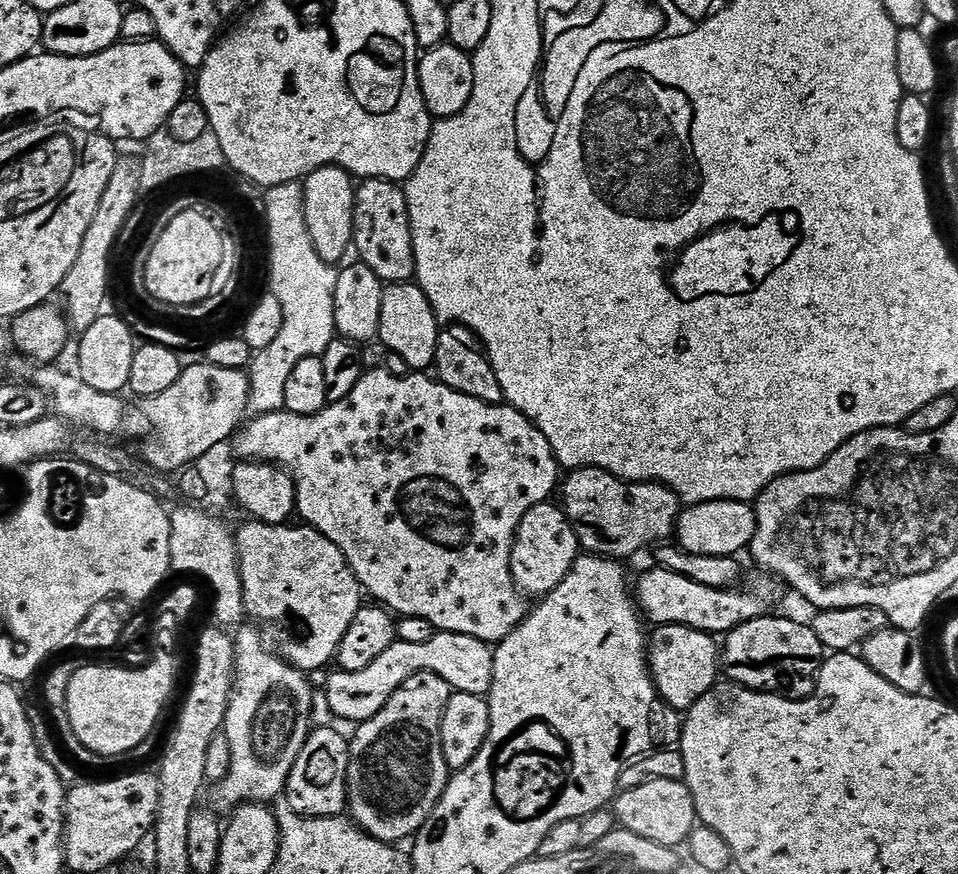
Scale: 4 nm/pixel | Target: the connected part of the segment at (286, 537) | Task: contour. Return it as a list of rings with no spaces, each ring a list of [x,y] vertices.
[[[247,522],[235,529],[236,565],[240,568],[242,590],[244,591],[244,611],[249,617],[269,624],[276,631],[275,651],[281,660],[305,674],[313,674],[319,668],[330,665],[336,659],[336,651],[354,622],[354,614],[362,607],[360,581],[353,574],[348,560],[323,536],[307,526],[292,528],[288,524],[261,524]]]

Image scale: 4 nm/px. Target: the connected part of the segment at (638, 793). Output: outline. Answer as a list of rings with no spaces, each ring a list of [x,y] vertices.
[[[651,780],[637,788],[623,789],[615,797],[614,811],[619,827],[673,849],[679,849],[698,826],[696,803],[683,780]]]

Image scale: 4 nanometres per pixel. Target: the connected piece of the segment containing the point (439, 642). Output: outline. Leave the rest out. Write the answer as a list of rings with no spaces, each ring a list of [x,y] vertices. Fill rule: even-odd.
[[[436,632],[428,642],[406,642],[397,639],[396,643],[385,650],[379,658],[374,658],[366,670],[353,672],[333,671],[334,674],[326,683],[330,707],[337,721],[356,720],[363,722],[374,718],[386,702],[414,674],[433,672],[449,684],[453,692],[478,694],[487,697],[492,689],[494,678],[494,652],[478,638],[470,638],[466,634],[453,632]]]

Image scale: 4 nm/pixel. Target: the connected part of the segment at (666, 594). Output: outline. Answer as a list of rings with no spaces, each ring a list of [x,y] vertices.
[[[652,566],[649,572],[640,576],[640,581],[634,584],[634,600],[639,611],[653,625],[681,624],[699,632],[709,634],[727,634],[738,626],[759,616],[767,616],[773,611],[775,604],[784,600],[786,585],[779,576],[771,574],[756,574],[748,580],[748,592],[741,590],[725,590],[702,586],[702,582],[694,582],[690,578],[682,578],[682,574],[674,574],[659,566]]]

